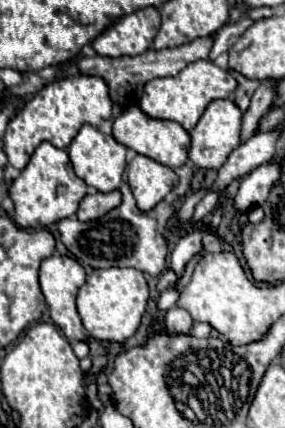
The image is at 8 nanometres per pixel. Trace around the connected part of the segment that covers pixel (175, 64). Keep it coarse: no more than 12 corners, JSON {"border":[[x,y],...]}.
{"border":[[214,37],[134,57],[86,57],[80,73],[98,75],[120,109],[144,85],[208,59]]}

